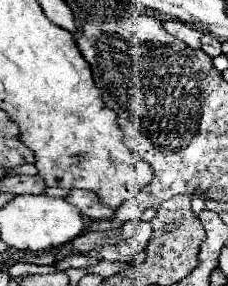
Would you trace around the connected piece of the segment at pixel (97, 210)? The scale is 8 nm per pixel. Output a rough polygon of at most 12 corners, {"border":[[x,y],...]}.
{"border":[[70,190],[66,196],[84,216],[108,220],[118,208],[106,206],[94,192]]}

